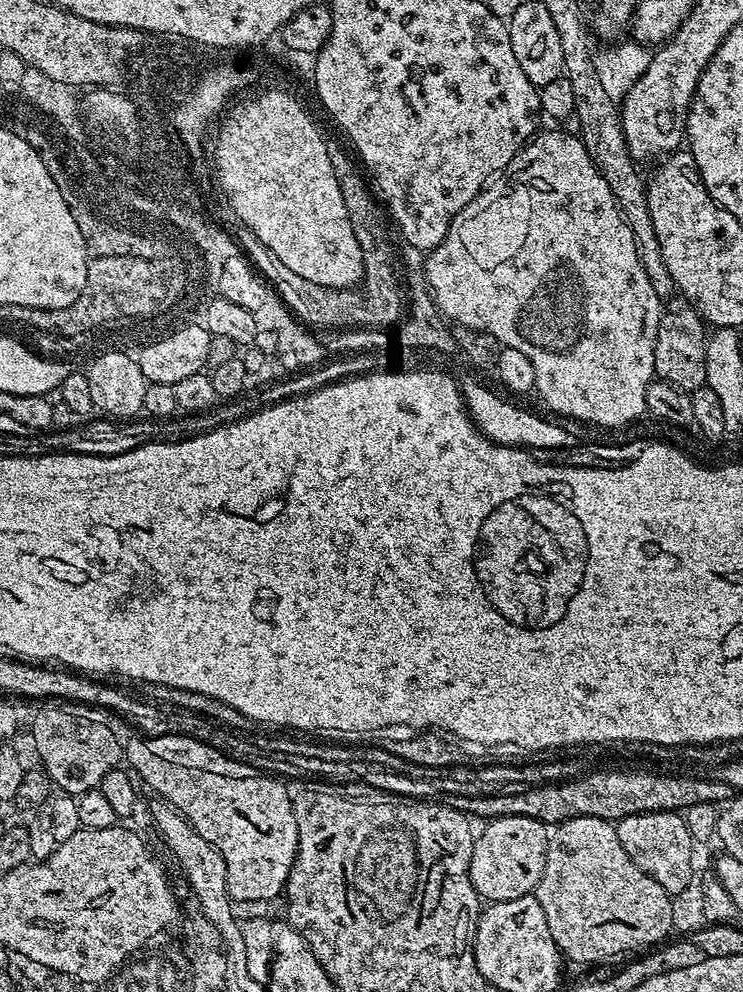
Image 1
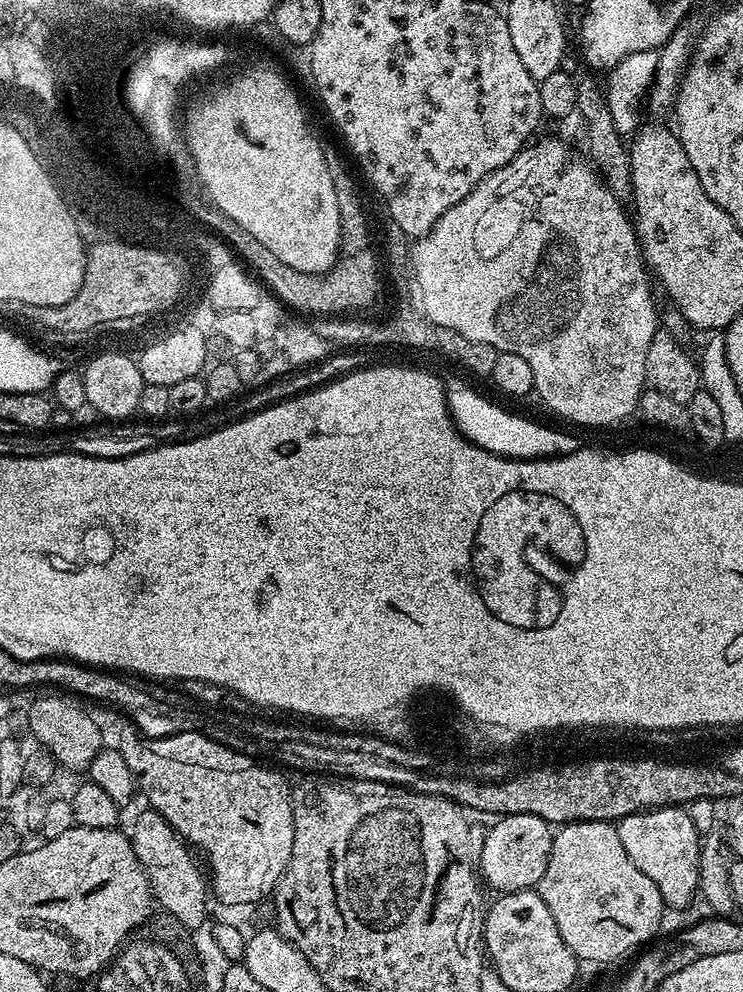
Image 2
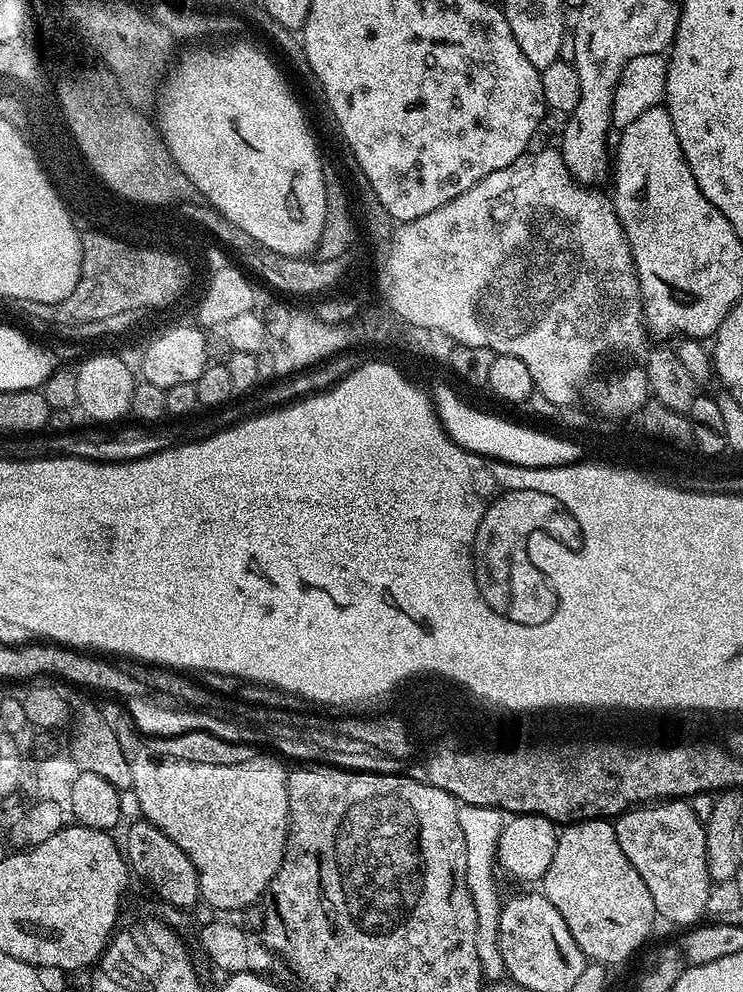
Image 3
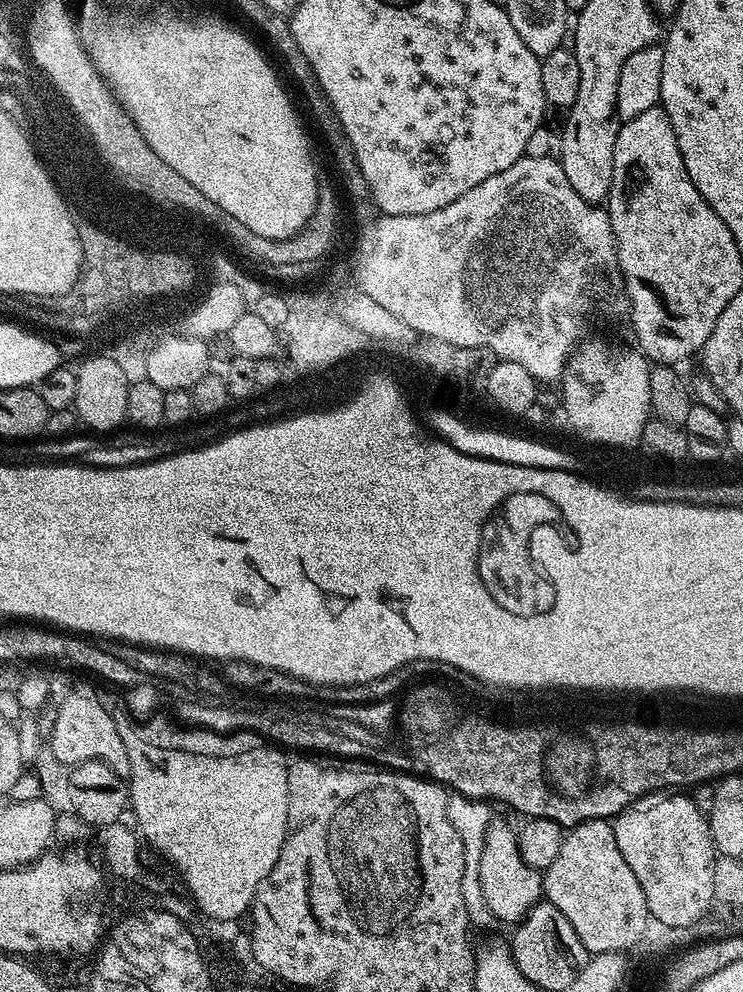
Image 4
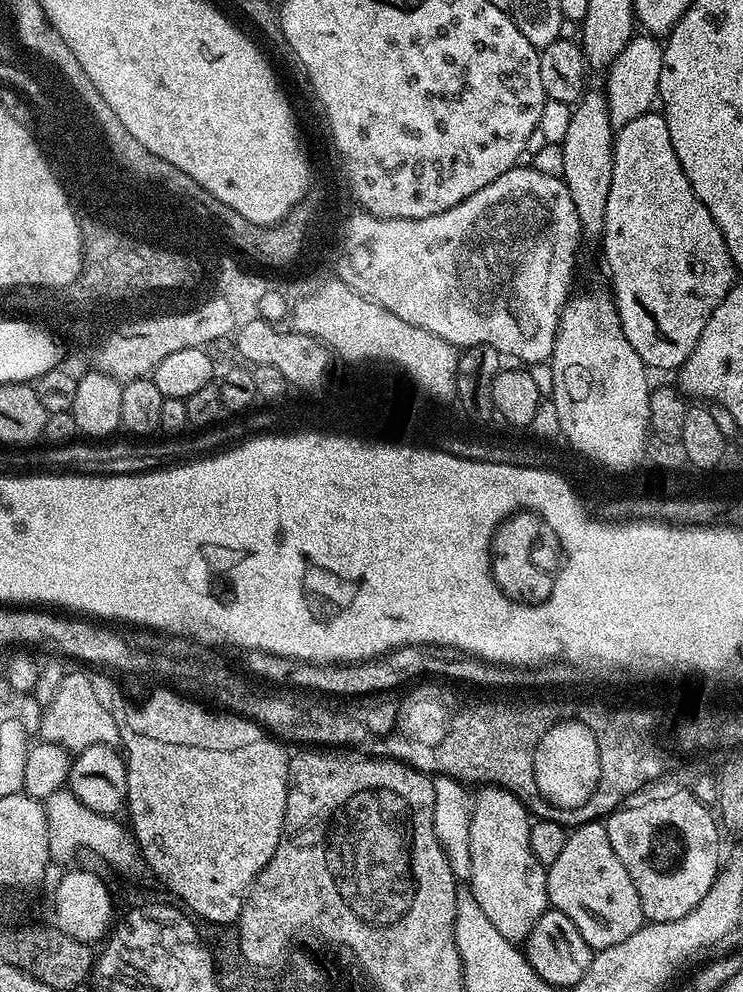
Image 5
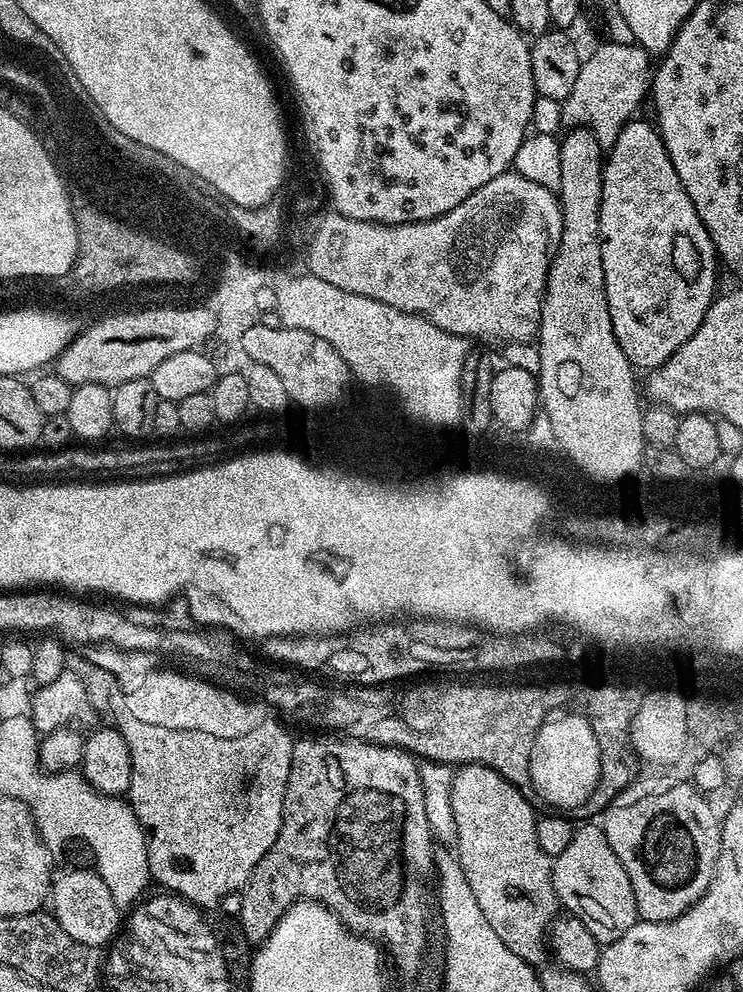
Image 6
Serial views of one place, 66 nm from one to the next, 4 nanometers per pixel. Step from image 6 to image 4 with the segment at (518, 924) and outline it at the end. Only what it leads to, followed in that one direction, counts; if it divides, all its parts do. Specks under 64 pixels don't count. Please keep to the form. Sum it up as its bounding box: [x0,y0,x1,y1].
[479,819,542,926]

